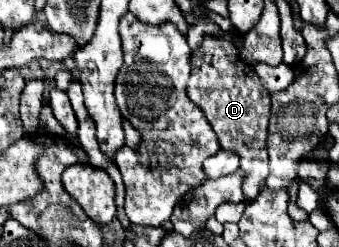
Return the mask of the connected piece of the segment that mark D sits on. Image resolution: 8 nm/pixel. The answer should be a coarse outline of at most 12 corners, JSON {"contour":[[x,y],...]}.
{"contour":[[205,34],[187,96],[241,158],[253,202],[269,174],[269,94],[235,44]]}

